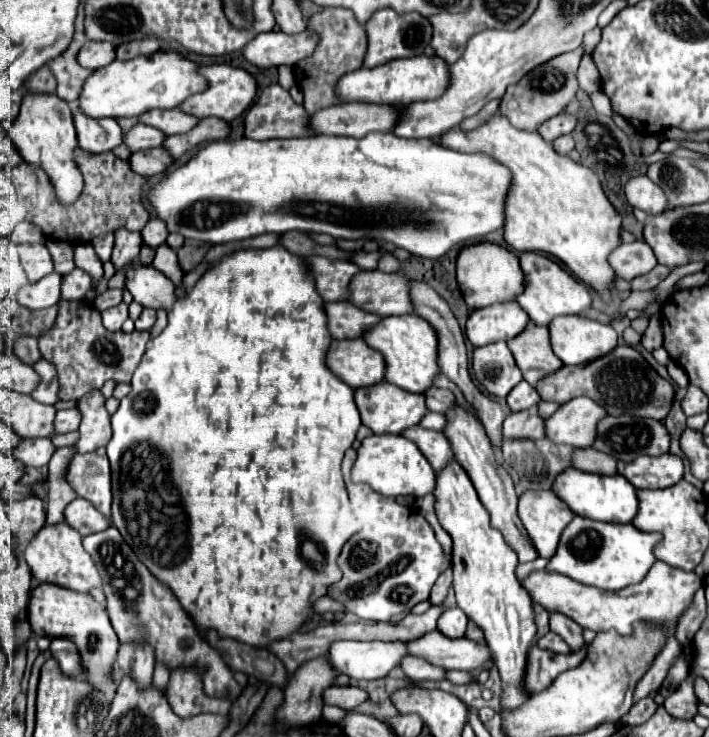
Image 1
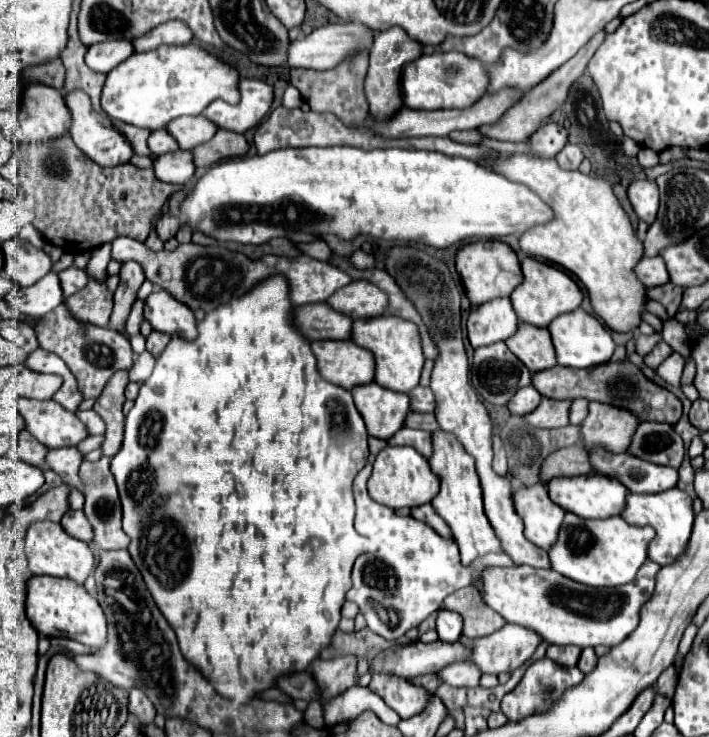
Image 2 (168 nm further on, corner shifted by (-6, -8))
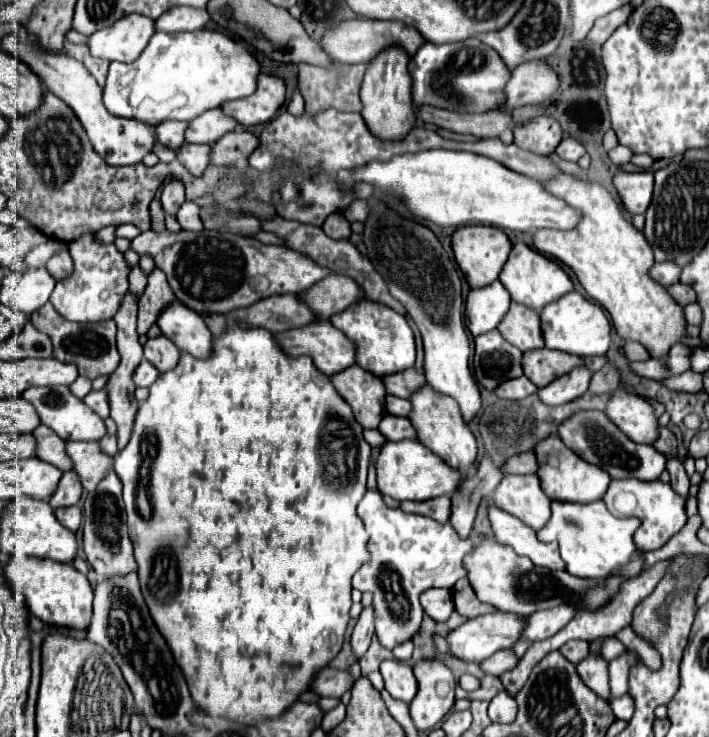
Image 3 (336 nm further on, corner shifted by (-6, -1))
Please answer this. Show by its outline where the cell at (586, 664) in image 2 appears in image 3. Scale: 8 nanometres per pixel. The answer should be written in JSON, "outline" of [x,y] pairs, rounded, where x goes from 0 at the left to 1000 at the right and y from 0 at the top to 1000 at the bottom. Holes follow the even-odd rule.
{"outline":[[[828,890],[817,904],[814,912],[828,934],[834,934],[845,947],[859,950],[862,942],[856,936],[856,896],[845,890]]]}

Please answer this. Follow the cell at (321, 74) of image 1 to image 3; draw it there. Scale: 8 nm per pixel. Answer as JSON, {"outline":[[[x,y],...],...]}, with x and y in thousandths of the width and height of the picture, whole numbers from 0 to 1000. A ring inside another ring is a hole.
{"outline":[[[422,87],[422,125],[430,133],[430,152],[450,155],[464,147],[472,147],[478,152],[509,152],[506,119],[512,111],[512,100],[515,100],[515,87],[498,87],[498,90],[481,87],[467,95]]]}

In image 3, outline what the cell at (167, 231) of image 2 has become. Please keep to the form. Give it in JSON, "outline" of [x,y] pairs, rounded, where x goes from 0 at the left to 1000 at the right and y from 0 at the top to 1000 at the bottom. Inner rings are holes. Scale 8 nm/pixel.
{"outline":[[[238,242],[238,247],[233,247],[230,252],[230,266],[227,266],[230,282],[238,290],[250,290],[252,280],[261,274],[261,252],[252,242]]]}

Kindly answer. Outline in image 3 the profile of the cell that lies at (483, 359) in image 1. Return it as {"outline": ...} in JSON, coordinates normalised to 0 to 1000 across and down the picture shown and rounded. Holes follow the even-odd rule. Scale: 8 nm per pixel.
{"outline":[[[693,448],[670,459],[670,513],[687,529],[698,529],[718,513],[738,510],[735,486],[738,478],[718,467],[704,448]]]}

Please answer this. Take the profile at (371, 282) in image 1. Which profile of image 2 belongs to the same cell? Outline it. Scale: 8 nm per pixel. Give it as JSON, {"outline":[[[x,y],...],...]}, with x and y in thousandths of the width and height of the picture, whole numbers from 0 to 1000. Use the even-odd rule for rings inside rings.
{"outline":[[[509,379],[472,395],[472,400],[461,406],[461,414],[498,433],[523,433],[546,422],[549,403],[532,387]]]}

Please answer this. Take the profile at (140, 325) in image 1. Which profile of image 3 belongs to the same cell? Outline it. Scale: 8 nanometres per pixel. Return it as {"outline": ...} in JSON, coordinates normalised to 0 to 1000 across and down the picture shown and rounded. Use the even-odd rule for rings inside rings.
{"outline":[[[224,456],[224,459],[216,459],[205,467],[205,486],[213,494],[219,494],[221,502],[230,507],[230,502],[241,502],[250,497],[252,475],[238,459]]]}

